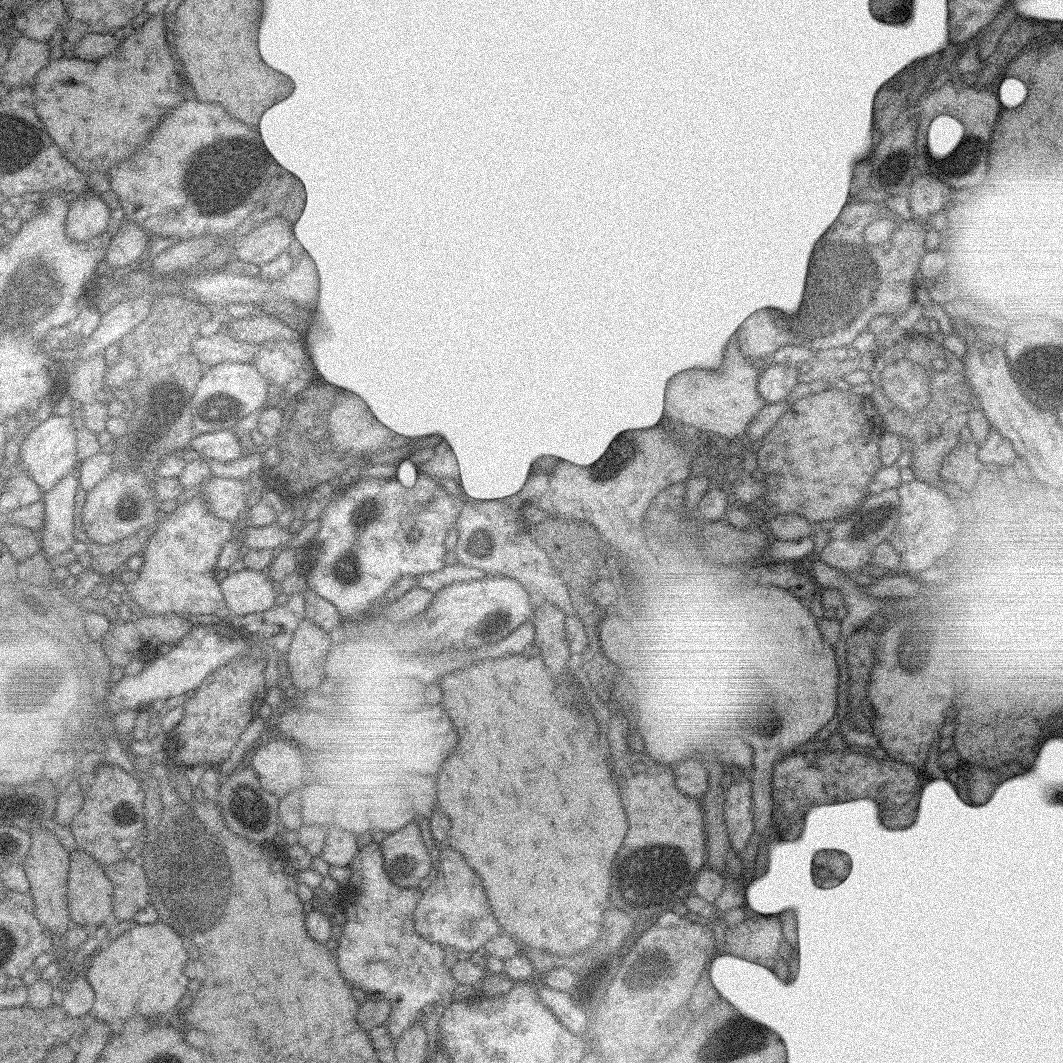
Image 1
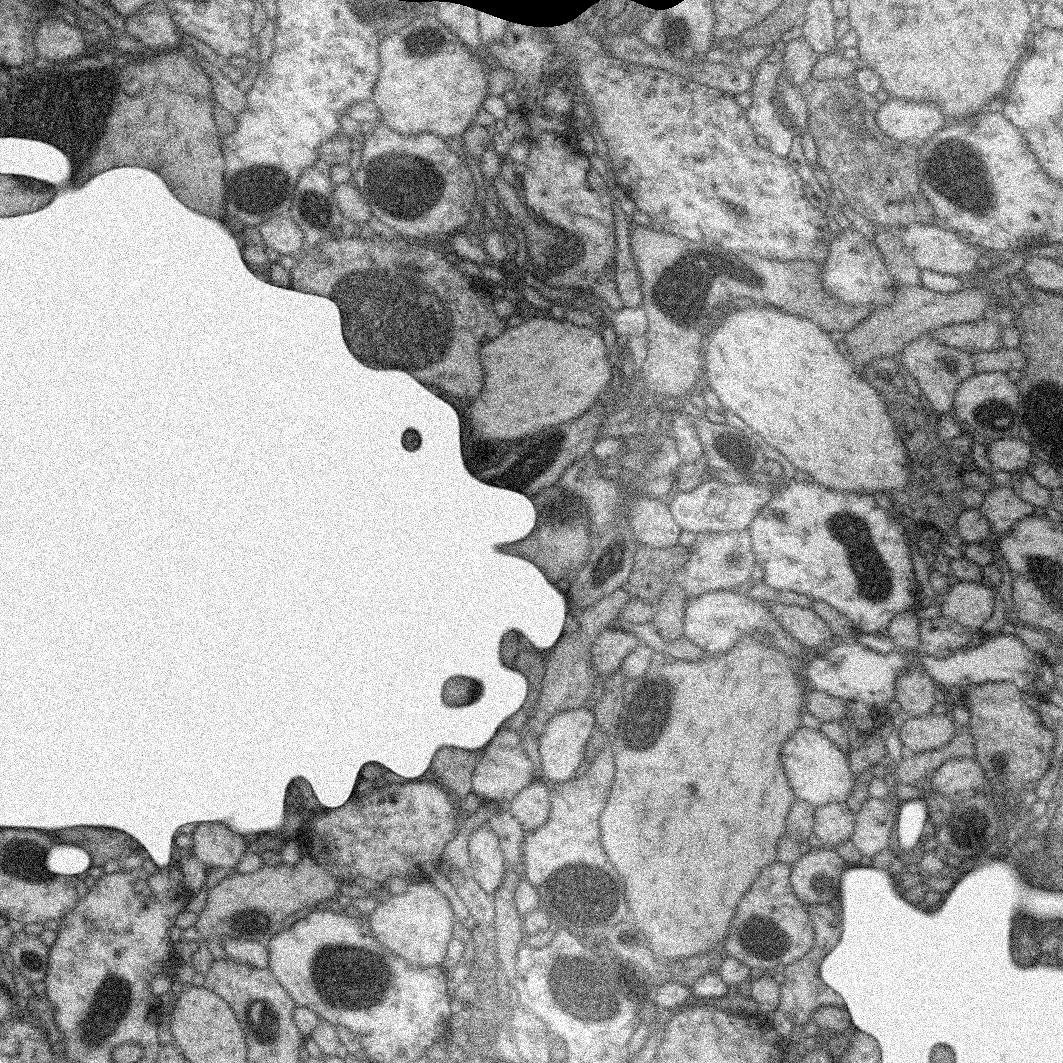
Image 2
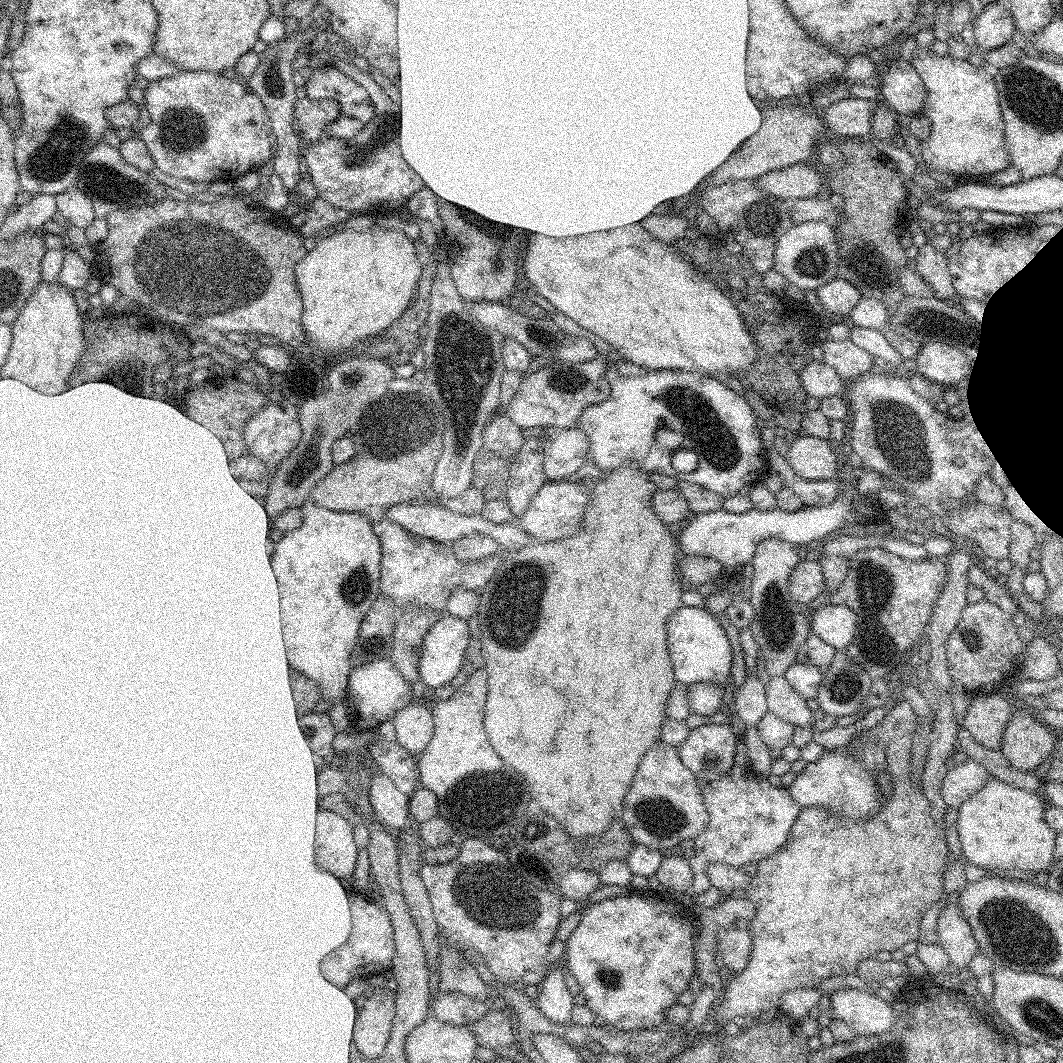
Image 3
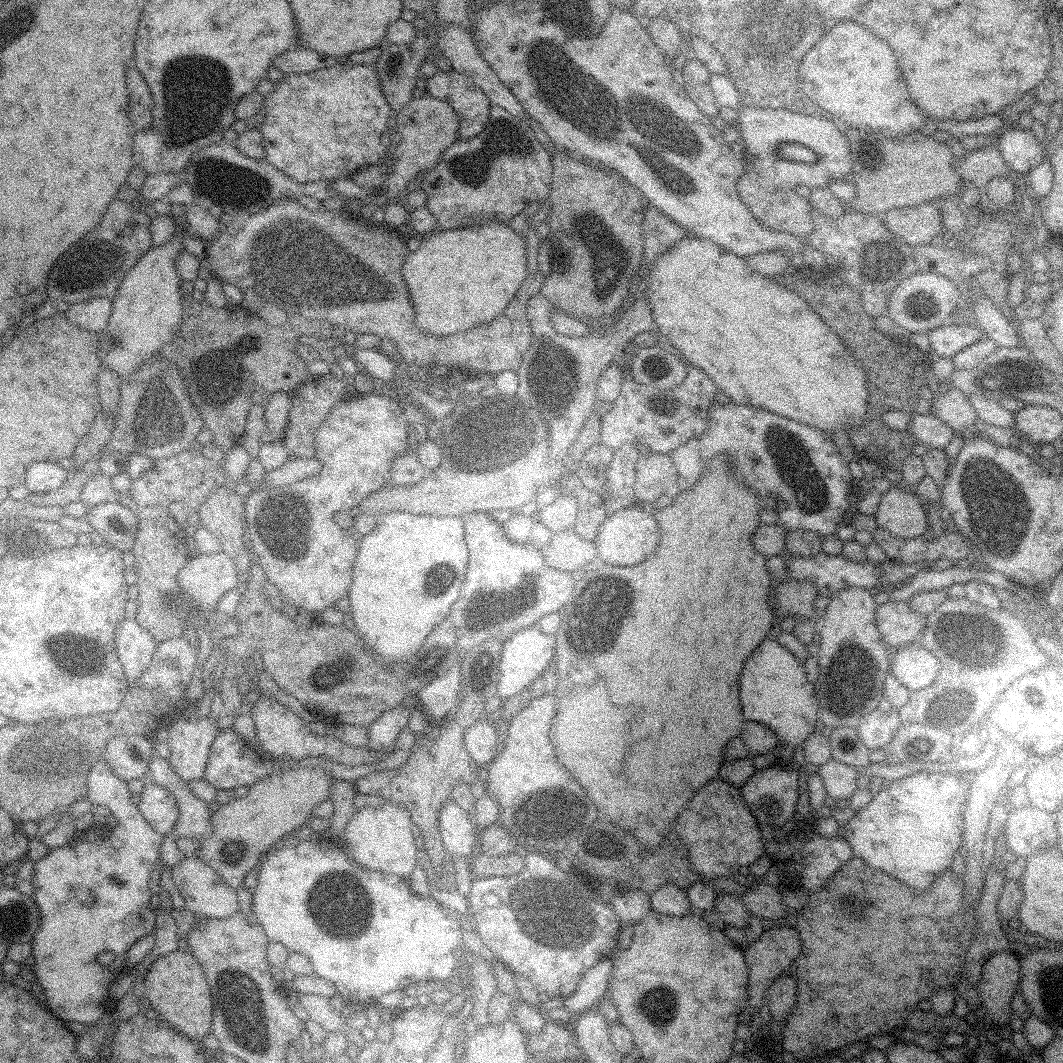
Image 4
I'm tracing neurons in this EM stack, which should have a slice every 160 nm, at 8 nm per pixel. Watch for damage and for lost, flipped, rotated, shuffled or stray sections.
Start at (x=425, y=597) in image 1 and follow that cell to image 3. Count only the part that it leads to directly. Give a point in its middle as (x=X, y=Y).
(x=670, y=506)

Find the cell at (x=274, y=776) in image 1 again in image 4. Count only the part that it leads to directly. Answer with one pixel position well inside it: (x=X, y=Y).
(x=914, y=667)

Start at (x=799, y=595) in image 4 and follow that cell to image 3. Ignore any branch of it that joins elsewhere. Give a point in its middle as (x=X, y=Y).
(x=694, y=570)

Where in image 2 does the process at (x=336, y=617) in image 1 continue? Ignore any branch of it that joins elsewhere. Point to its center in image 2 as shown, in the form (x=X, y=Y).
(x=905, y=629)

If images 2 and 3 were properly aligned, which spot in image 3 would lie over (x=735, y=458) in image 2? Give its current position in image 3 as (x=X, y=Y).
(x=556, y=347)

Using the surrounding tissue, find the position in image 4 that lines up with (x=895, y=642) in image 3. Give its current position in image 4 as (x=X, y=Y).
(x=964, y=694)

